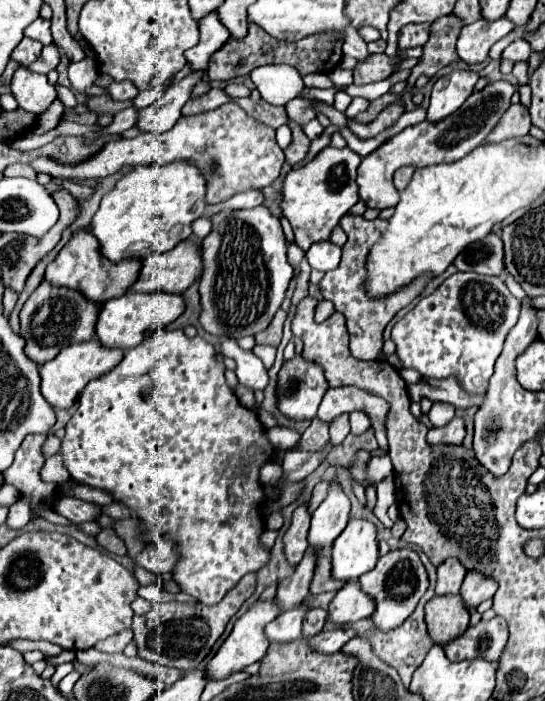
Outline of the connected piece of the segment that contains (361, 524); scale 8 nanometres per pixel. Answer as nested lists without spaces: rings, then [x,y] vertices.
[[[350,518],[344,532],[332,546],[332,576],[338,580],[358,580],[378,562],[376,526],[368,520]]]

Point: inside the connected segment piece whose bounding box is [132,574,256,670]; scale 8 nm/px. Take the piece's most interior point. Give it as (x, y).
(195, 628)

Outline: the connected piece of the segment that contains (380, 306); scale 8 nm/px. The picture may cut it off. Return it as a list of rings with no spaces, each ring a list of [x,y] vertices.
[[[344,216],[340,220],[340,226],[348,236],[348,242],[342,248],[342,262],[340,262],[340,266],[336,270],[330,270],[330,272],[324,274],[318,288],[320,288],[322,296],[326,300],[330,300],[336,306],[336,310],[346,316],[352,356],[356,356],[360,360],[380,360],[380,356],[382,356],[382,332],[384,332],[386,324],[396,316],[398,310],[408,306],[424,290],[424,286],[428,284],[430,278],[420,276],[408,288],[402,288],[400,292],[396,292],[396,294],[392,294],[388,298],[382,298],[382,300],[368,298],[366,292],[364,292],[364,262],[366,262],[366,256],[368,256],[372,244],[386,230],[388,222],[380,220],[380,218],[364,220],[362,216]]]

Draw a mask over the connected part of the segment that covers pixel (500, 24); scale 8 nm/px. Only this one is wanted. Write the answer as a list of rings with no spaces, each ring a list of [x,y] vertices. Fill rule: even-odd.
[[[504,16],[500,20],[488,22],[488,20],[478,20],[466,28],[462,28],[456,44],[456,52],[460,60],[466,64],[480,64],[488,58],[488,50],[494,42],[504,38],[514,30],[514,24]]]

